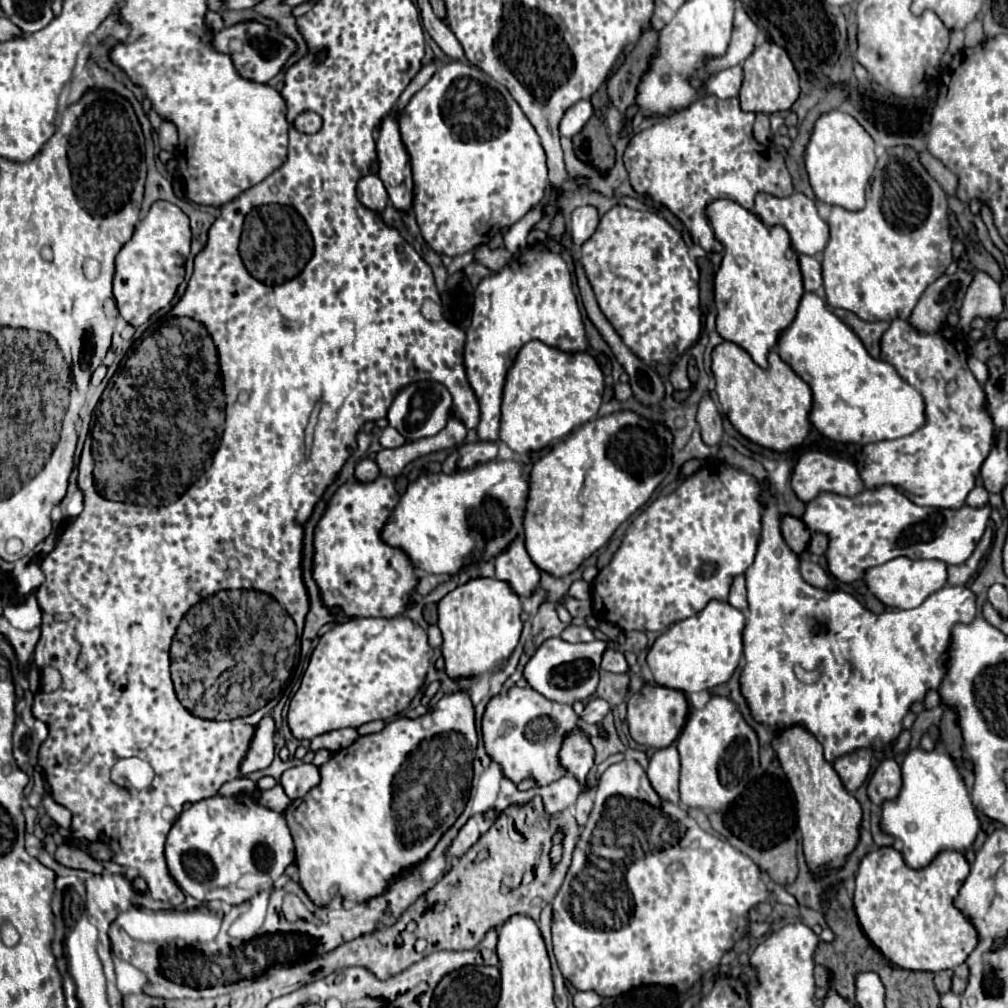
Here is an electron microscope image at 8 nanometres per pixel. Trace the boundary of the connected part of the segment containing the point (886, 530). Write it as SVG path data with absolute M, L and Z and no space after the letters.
M880 486L874 490L866 488L852 498L820 492L806 504L802 522L808 526L808 530L828 536L828 570L836 580L852 584L856 580L864 580L866 570L882 566L898 556L906 556L910 560L926 558L942 560L946 564L962 564L980 542L988 518L988 506L982 510L974 510L970 506L960 510L926 508L910 502L894 486Z

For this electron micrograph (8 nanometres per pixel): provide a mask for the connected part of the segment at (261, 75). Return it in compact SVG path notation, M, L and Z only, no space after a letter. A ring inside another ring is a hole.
M258 20L240 22L240 24L234 24L230 28L216 32L212 38L212 44L218 52L230 54L234 58L234 64L244 78L256 80L262 84L266 84L270 78L274 78L278 72L282 72L288 58L298 52L298 44L294 38L286 36L280 28L268 26L268 24L258 22Z

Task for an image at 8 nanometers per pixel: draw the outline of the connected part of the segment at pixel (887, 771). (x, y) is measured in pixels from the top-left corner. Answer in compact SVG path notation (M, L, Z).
M886 758L880 762L880 766L874 770L868 782L868 796L874 804L880 806L884 800L896 798L900 786L902 786L900 766L894 758Z

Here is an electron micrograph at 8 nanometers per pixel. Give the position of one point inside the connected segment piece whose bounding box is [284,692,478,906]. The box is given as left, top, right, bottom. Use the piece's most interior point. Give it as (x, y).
(348, 842)

